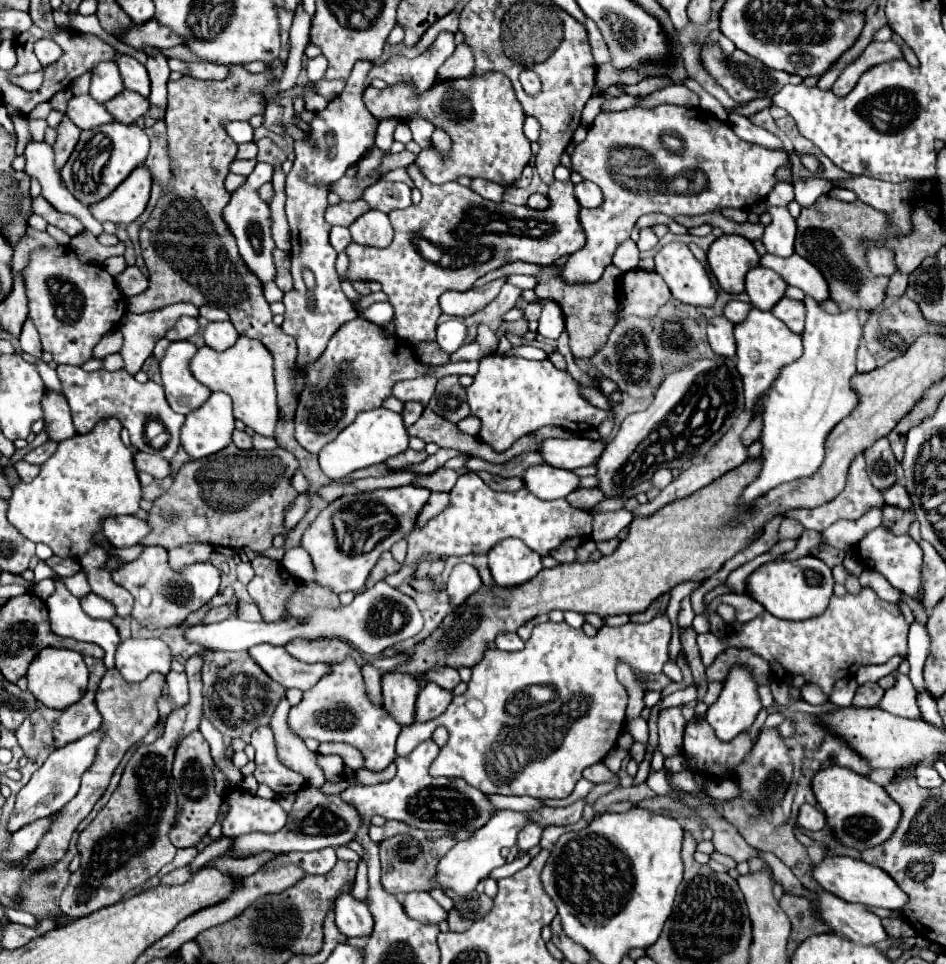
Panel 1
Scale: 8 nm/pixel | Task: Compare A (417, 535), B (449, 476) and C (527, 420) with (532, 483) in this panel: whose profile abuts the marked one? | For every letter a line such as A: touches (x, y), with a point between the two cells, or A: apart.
A: touches (540, 497)
B: apart
C: apart

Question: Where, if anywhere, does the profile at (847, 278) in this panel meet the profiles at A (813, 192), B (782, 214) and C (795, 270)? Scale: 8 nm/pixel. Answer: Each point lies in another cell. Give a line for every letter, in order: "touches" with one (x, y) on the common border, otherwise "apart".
A: touches (815, 201)
B: touches (795, 235)
C: touches (817, 269)

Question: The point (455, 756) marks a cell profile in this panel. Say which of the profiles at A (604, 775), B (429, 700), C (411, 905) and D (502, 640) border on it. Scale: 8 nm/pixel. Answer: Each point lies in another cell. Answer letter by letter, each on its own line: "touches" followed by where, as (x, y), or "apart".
A: touches (589, 765)
B: touches (443, 712)
C: apart
D: touches (513, 650)

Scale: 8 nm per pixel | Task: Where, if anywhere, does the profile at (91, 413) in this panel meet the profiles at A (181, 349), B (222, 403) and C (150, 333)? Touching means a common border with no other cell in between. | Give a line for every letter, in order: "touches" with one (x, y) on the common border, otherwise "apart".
A: touches (168, 403)
B: touches (180, 430)
C: touches (127, 372)

